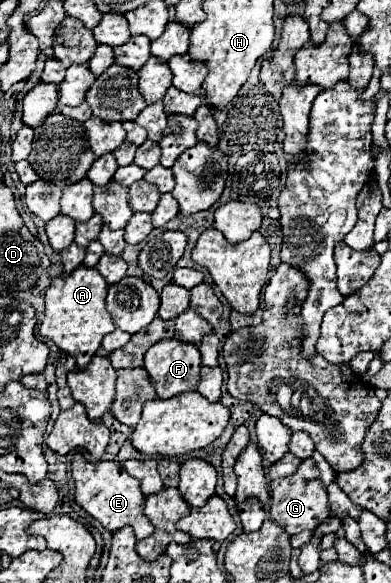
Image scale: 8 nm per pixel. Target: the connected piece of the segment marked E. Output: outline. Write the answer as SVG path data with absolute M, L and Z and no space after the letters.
M75 458L71 462L73 466L73 480L75 480L75 502L91 514L95 520L99 520L109 532L115 532L123 528L125 524L133 526L135 536L141 540L153 532L153 524L143 514L143 500L141 484L125 472L125 468L113 460L109 462L87 462L85 458Z

